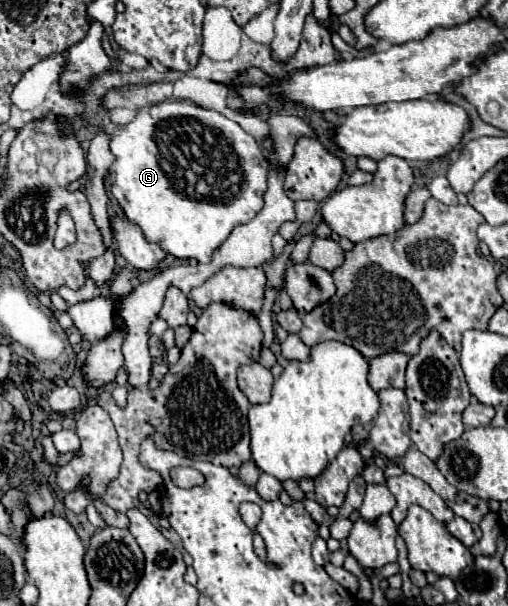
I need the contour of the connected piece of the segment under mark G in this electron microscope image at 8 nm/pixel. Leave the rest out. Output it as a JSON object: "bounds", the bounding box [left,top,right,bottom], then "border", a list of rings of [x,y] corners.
{"bounds":[110,103,268,263],"border":[[[160,103],[160,105],[152,105],[148,109],[142,109],[136,113],[134,121],[130,121],[128,125],[124,125],[122,129],[118,129],[114,135],[112,135],[112,141],[110,141],[110,151],[114,153],[116,161],[110,165],[110,185],[112,185],[112,195],[114,199],[118,201],[118,205],[122,207],[124,215],[130,219],[130,221],[136,221],[144,235],[148,237],[148,241],[154,241],[158,243],[166,253],[178,257],[178,259],[198,259],[200,263],[208,263],[212,261],[212,253],[226,241],[228,233],[244,223],[244,221],[250,221],[262,207],[264,207],[264,193],[266,193],[266,175],[268,175],[268,159],[264,157],[262,149],[258,147],[256,139],[246,133],[236,121],[230,121],[226,119],[222,113],[216,113],[216,111],[210,111],[210,109],[202,109],[194,103]]]}

